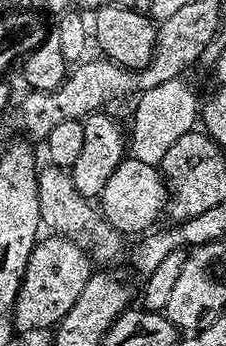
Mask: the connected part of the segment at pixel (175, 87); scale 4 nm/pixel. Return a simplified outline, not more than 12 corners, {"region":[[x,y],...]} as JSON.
{"region":[[183,81],[136,99],[127,150],[160,167],[198,125],[199,98]]}

